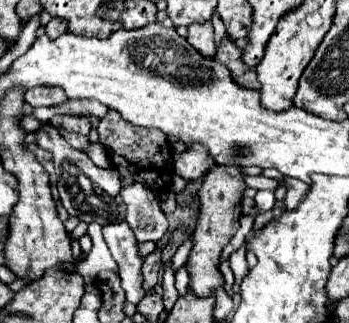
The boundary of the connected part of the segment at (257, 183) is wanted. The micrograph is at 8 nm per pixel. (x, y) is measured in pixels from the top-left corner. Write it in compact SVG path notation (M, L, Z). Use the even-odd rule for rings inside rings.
M245 176L245 184L255 190L277 190L277 180L265 176Z

